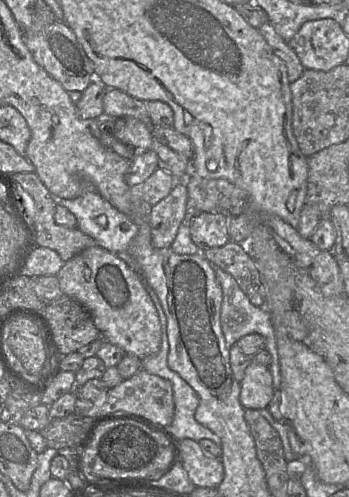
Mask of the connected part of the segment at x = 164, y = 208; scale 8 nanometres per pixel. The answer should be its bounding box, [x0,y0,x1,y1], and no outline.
[151,184,191,248]

